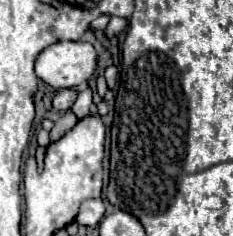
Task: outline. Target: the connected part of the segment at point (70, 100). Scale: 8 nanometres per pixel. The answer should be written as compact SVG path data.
M74 88L58 90L58 94L54 96L52 106L54 106L54 110L58 110L58 112L66 112L66 110L72 108L72 104L74 104L76 98L78 98L78 90L74 90Z

